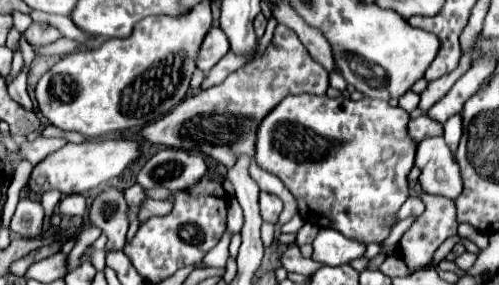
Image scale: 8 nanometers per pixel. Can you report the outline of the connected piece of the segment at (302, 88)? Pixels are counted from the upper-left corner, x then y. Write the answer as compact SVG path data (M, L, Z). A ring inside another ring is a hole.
M277 25L273 41L263 57L255 57L253 63L249 63L245 69L239 69L231 73L223 83L213 85L193 97L187 97L181 101L169 115L155 121L153 125L143 129L143 135L151 143L169 145L175 149L187 149L187 151L199 151L205 153L225 167L231 167L233 161L245 153L251 157L251 177L257 181L261 191L273 193L283 201L283 213L279 217L277 225L287 223L297 213L297 201L285 189L283 181L273 177L271 173L259 169L253 161L255 151L255 133L259 121L287 95L301 95L301 93L313 93L313 95L325 95L329 87L329 73L323 69L315 59L311 59L309 51L303 47L295 31L287 29L285 25Z

